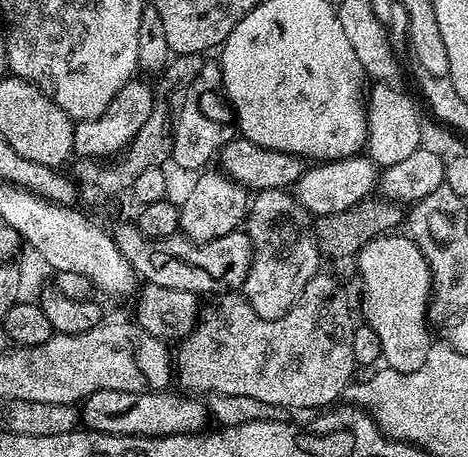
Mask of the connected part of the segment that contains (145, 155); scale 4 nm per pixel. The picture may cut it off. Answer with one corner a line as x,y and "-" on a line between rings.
174,54
167,61
164,69
157,75
158,86
153,87
154,107
148,120
144,120
144,128
136,132
136,136
130,141
130,145
122,151
117,160
99,160
97,158
82,158
75,161
72,181
78,191
79,199
88,205
94,206
97,202
104,202
108,198
114,198
117,194
126,194
131,189
138,176
149,169
165,167
170,162
172,152
172,140
174,139
173,125
175,115
170,114
170,106
166,101
173,96
174,90
189,91
190,86
200,76
200,68
204,61
202,54

